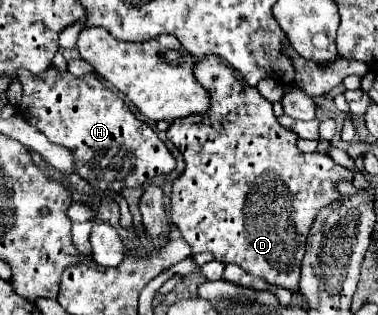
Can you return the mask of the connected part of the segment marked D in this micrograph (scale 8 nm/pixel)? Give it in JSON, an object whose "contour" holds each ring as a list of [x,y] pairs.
{"contour":[[[221,57],[195,61],[193,75],[209,91],[211,107],[201,115],[177,119],[167,129],[169,141],[177,145],[187,163],[185,173],[173,181],[169,195],[171,221],[193,247],[193,253],[209,251],[225,265],[237,263],[247,273],[263,277],[271,285],[297,291],[307,231],[319,209],[341,197],[333,185],[341,179],[349,179],[349,169],[333,163],[325,153],[301,153],[297,149],[299,137],[277,123],[271,103],[255,87],[245,85],[241,75],[225,65]]]}

